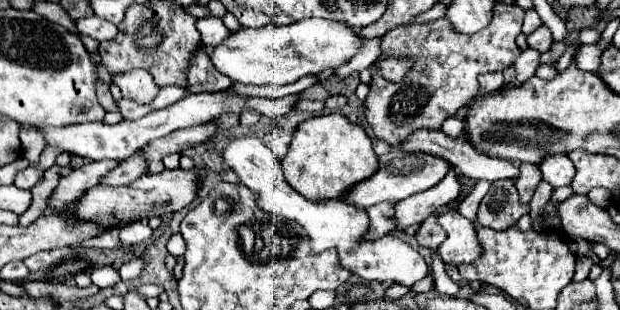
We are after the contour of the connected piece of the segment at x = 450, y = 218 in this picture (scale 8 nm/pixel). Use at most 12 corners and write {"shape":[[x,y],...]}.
{"shape":[[458,211],[438,217],[448,233],[438,255],[448,265],[474,261],[482,247]]}

